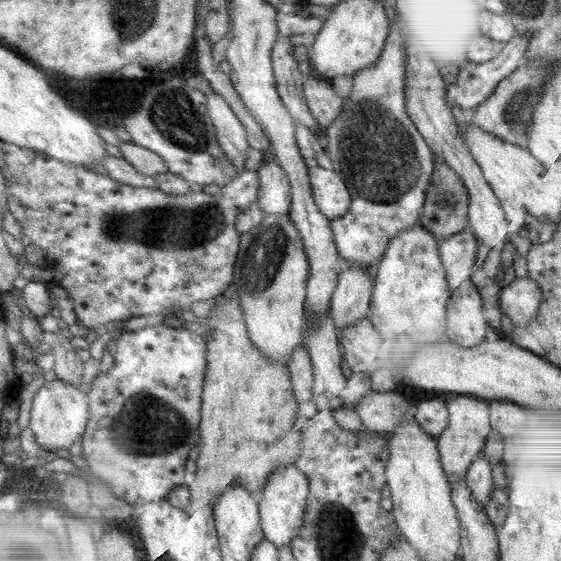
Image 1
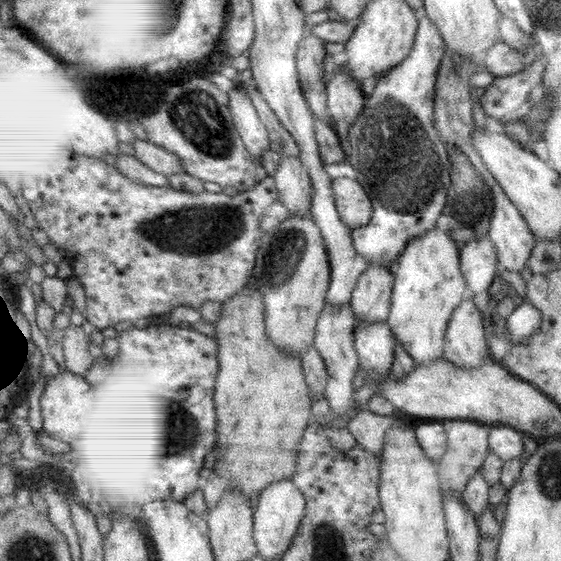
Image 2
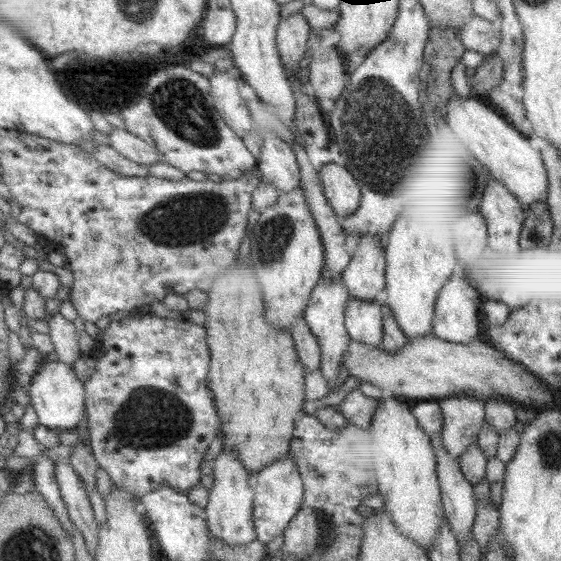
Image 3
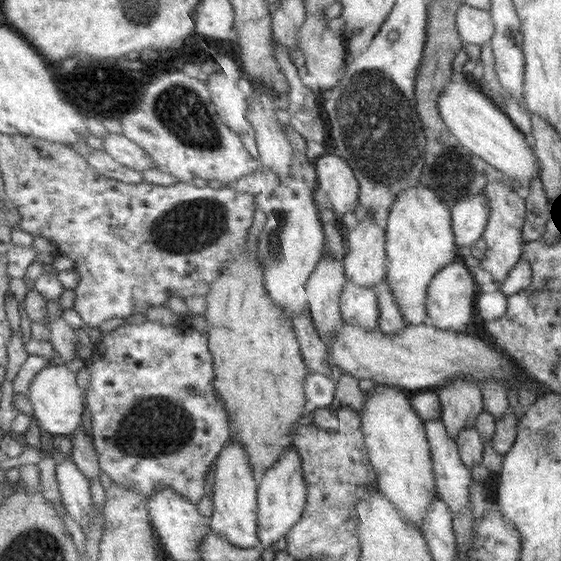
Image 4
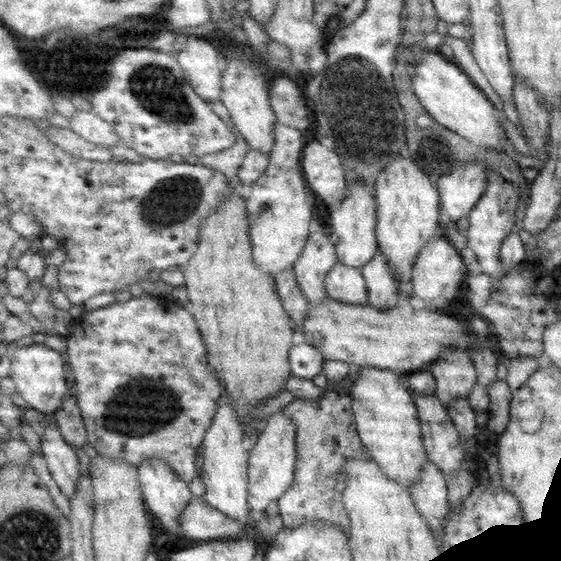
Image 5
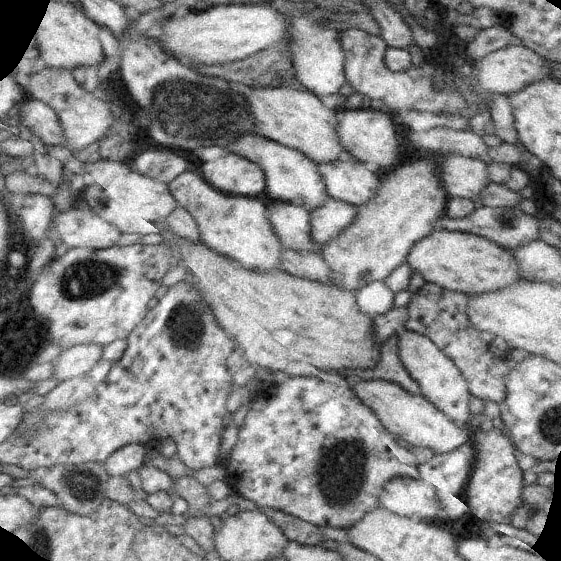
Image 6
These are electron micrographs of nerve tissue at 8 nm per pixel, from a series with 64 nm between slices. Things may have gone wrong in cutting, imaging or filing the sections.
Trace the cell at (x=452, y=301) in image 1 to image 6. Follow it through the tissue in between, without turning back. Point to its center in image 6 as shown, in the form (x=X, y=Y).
(x=367, y=136)

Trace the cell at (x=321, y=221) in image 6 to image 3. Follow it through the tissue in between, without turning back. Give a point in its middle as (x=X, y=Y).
(x=366, y=318)

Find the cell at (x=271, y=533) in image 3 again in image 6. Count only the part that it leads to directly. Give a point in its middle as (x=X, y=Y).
(x=442, y=383)

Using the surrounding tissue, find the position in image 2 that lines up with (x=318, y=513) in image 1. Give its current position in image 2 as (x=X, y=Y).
(x=312, y=535)

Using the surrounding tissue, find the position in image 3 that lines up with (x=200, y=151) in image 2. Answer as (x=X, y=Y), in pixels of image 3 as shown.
(x=185, y=141)

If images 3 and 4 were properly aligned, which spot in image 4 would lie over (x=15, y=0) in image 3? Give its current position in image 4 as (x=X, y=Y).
(x=18, y=8)

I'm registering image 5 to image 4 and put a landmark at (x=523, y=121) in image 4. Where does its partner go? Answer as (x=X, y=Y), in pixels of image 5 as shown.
(x=505, y=101)

